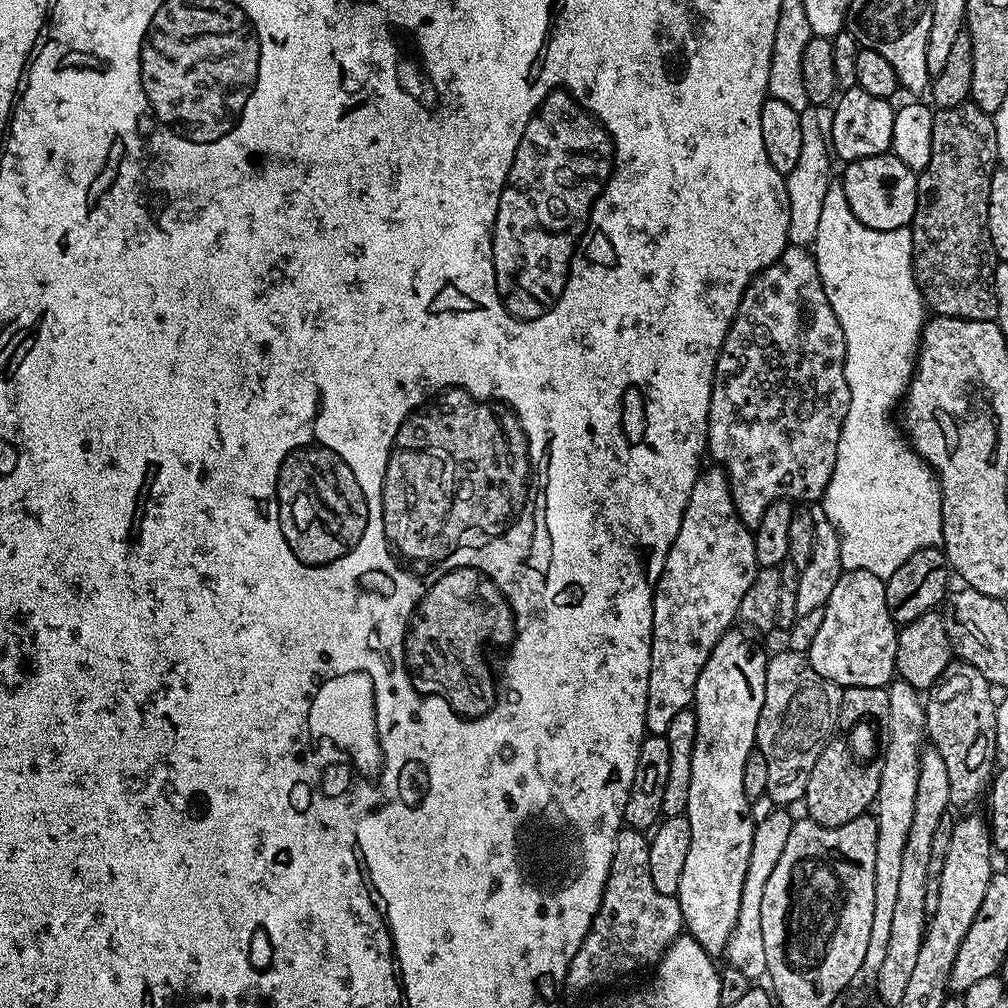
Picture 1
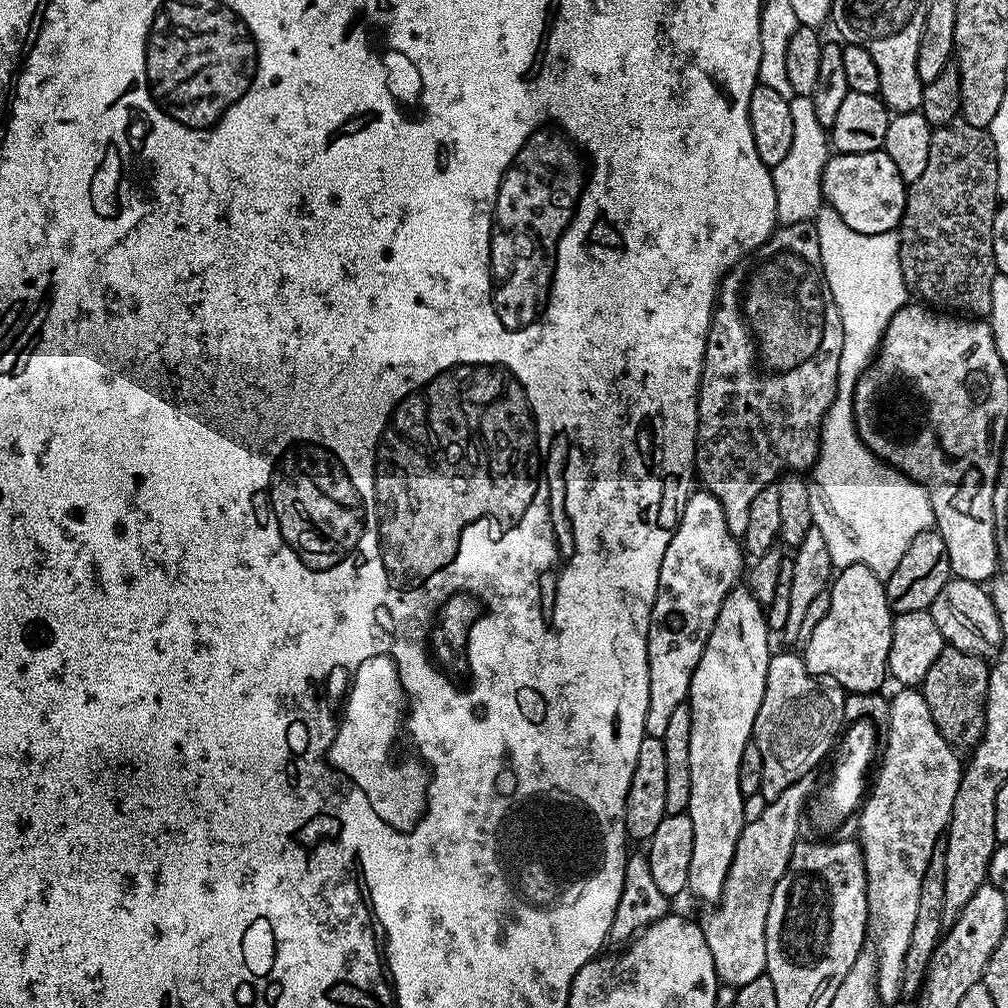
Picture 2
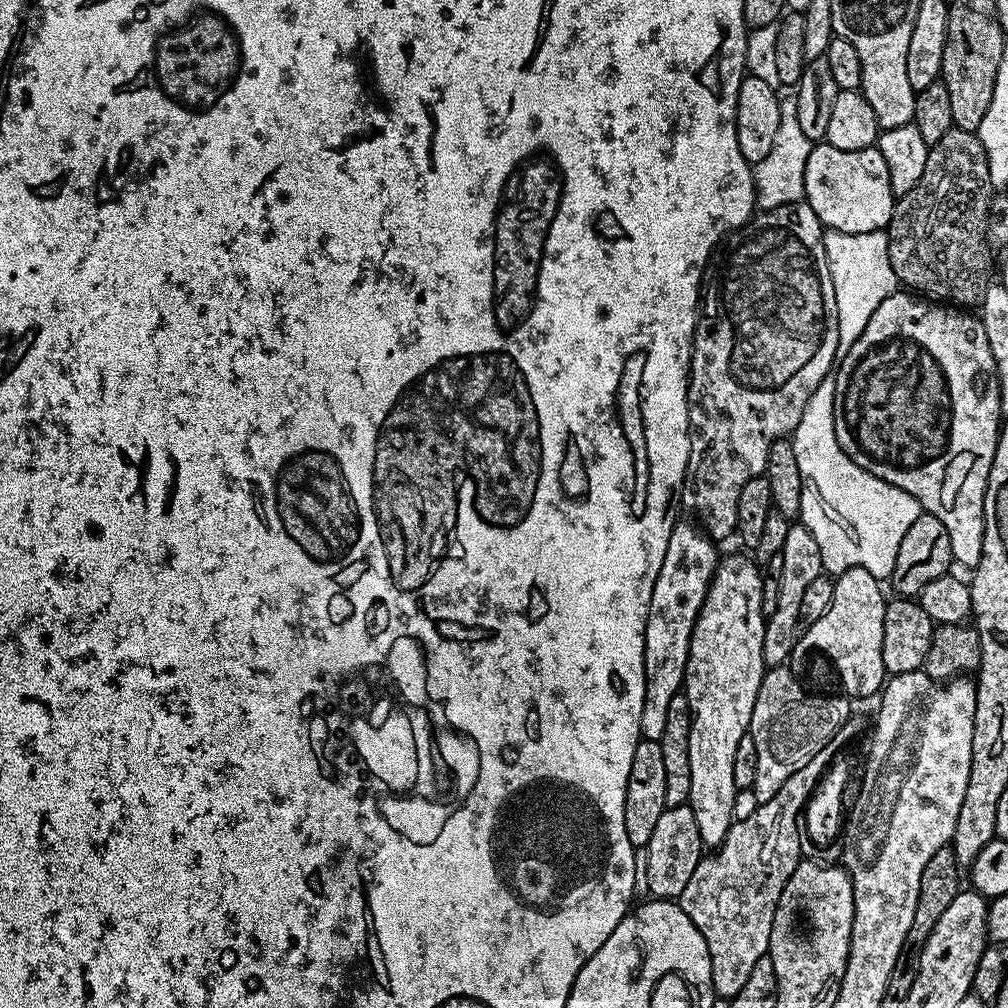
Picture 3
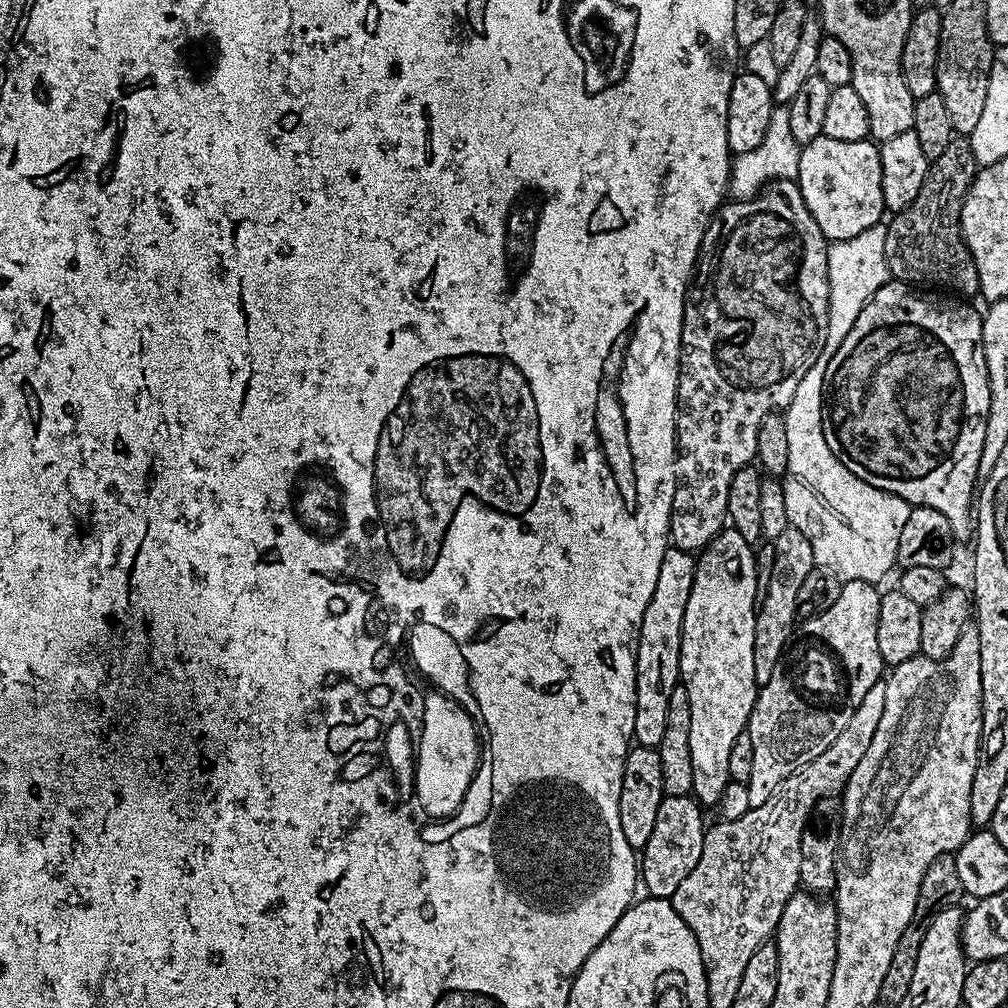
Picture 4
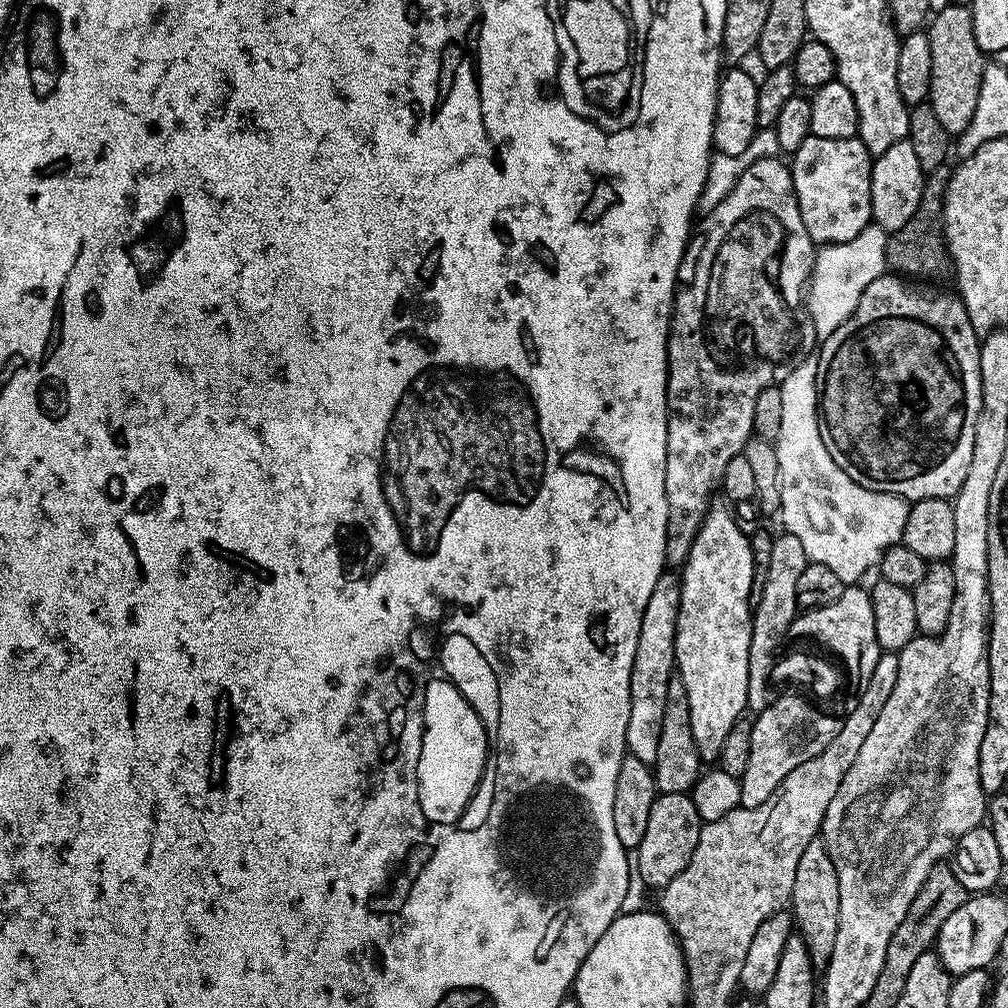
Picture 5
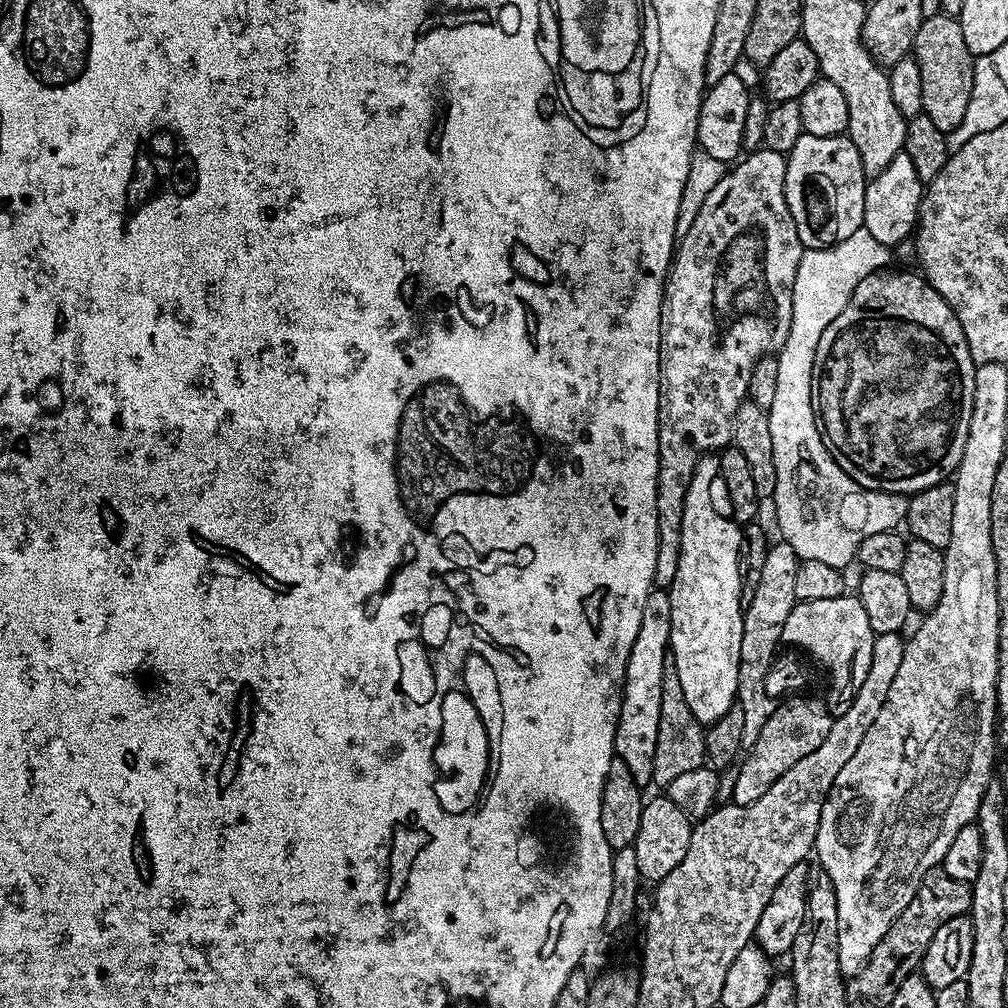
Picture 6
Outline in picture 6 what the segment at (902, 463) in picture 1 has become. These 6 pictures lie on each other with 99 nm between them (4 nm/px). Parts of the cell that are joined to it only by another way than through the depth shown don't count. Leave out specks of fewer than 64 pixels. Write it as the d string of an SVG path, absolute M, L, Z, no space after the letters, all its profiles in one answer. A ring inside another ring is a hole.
M864 227L854 230L854 234L850 234L850 238L838 242L832 248L810 248L805 250L798 262L798 270L792 287L790 334L778 353L778 384L780 386L786 385L787 380L795 372L811 373L814 366L814 354L818 350L818 338L822 338L822 330L826 330L826 326L830 326L830 322L834 322L834 318L838 318L838 314L842 314L846 302L850 302L850 298L854 294L858 282L862 282L862 278L889 267L888 256L890 260L889 245L878 242L878 238L873 238ZM811 387L779 393L772 437L776 489L771 503L776 504L776 524L784 535L783 543L790 545L801 561L814 559L847 569L847 564L856 560L858 546L870 534L893 531L907 519L907 495L863 488L834 462L820 437Z

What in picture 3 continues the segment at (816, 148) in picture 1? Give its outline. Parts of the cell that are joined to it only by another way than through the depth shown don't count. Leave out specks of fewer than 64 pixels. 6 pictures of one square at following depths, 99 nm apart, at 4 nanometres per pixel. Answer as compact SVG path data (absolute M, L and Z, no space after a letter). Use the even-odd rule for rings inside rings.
M795 95L780 97L782 122L778 126L778 135L774 138L774 147L762 162L754 165L756 182L756 207L760 210L781 208L787 204L799 204L804 200L804 183L806 182L806 158L810 158L814 143L806 138L798 122L798 102Z

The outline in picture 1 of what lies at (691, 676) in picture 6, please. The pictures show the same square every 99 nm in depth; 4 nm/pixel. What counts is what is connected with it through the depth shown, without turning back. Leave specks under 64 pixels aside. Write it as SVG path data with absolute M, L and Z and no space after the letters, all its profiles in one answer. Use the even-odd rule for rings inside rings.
M729 630L718 638L702 674L698 674L694 711L696 714L696 741L690 774L690 802L687 817L690 822L690 850L686 850L686 863L682 870L682 882L678 882L676 899L682 906L684 928L716 958L728 947L728 939L736 925L738 906L742 902L742 882L746 882L746 866L750 866L750 846L754 842L756 825L751 820L749 800L742 790L742 769L746 766L746 754L756 748L758 714L762 714L762 702L766 694L766 666L768 656L752 645L749 633Z

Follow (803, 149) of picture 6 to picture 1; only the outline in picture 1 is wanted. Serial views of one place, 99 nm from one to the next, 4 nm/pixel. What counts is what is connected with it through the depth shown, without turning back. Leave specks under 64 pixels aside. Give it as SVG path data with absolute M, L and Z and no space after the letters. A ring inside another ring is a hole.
M885 154L853 160L843 167L846 202L850 202L850 210L854 210L854 218L858 218L858 222L874 230L894 230L911 225L912 215L916 213L917 173L911 172L906 162Z

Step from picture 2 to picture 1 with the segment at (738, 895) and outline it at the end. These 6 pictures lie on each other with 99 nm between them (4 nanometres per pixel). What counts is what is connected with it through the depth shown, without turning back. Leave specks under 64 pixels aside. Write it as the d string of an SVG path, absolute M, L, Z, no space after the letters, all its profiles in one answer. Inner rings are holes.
M775 810L754 830L754 842L750 846L750 866L746 866L746 882L742 882L742 902L738 906L738 918L734 930L728 939L728 947L722 956L727 966L740 970L748 981L756 982L768 971L766 966L766 946L762 946L762 893L766 890L766 881L774 866L778 866L778 857L786 847L786 838L790 838L790 830L794 823L791 811Z

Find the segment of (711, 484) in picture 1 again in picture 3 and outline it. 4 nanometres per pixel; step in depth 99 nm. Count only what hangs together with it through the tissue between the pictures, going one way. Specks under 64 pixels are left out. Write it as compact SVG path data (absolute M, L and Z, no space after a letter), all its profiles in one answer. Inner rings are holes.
M683 522L673 524L670 542L666 542L666 558L662 558L662 570L658 570L658 582L654 582L654 594L650 598L648 607L646 630L644 631L646 694L640 719L640 734L646 740L659 741L662 738L662 730L666 730L666 710L670 710L670 698L674 698L674 694L682 691L684 667L688 661L692 631L696 625L698 614L702 610L702 602L708 593L708 581L716 573L717 545L695 523L692 524L683 524Z

